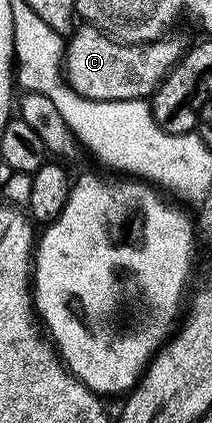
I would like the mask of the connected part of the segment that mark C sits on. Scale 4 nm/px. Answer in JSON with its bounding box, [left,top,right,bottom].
[63,25,183,102]

